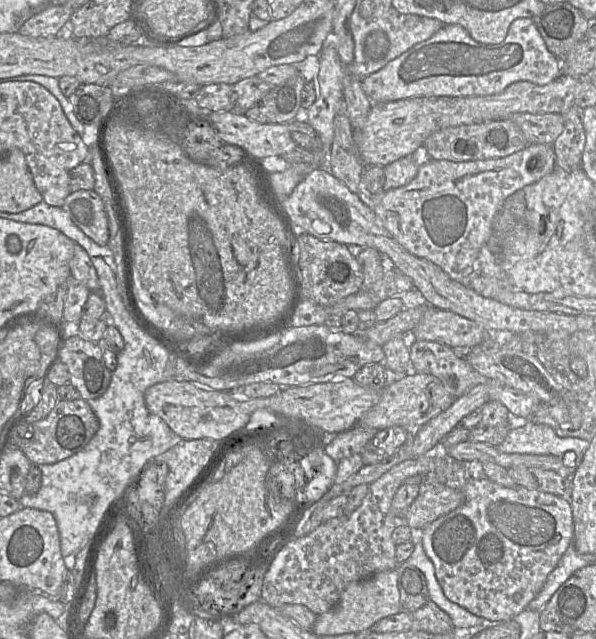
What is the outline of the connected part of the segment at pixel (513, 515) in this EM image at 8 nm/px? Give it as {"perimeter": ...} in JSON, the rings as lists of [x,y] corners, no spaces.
{"perimeter":[[[484,476],[470,478],[461,488],[464,502],[418,532],[426,555],[435,567],[445,596],[469,612],[490,621],[510,621],[541,591],[548,575],[573,543],[574,523],[569,501],[521,486],[507,488]]]}

